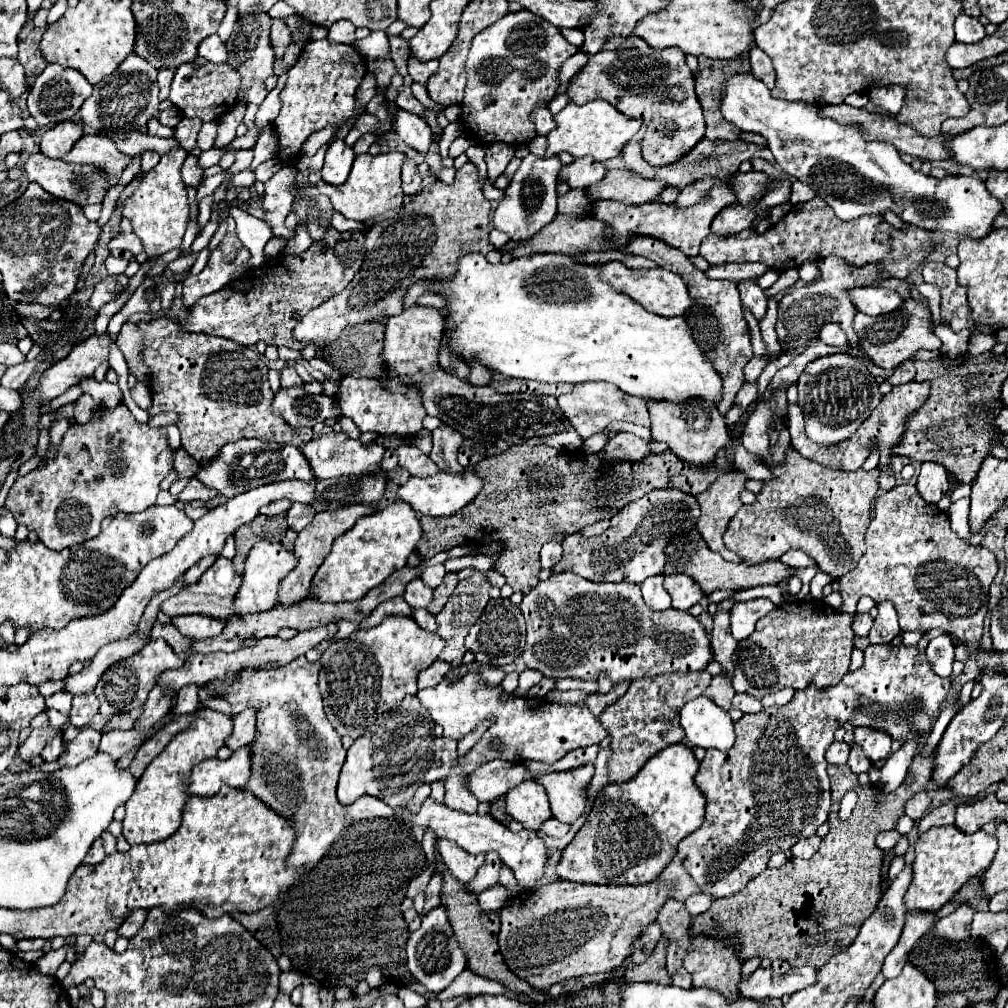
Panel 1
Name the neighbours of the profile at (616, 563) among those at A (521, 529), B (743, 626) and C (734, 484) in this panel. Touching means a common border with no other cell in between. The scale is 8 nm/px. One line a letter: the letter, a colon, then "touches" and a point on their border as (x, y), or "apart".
A: touches (650, 491)
B: apart
C: touches (700, 511)

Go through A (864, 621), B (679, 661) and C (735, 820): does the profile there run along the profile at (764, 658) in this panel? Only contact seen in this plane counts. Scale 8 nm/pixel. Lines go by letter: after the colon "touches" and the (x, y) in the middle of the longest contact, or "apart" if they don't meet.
A: touches (851, 627)
B: apart
C: touches (826, 686)

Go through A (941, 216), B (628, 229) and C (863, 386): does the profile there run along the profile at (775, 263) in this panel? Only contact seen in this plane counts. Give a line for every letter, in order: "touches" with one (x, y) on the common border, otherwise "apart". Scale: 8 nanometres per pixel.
A: touches (841, 219)
B: touches (701, 242)
C: apart

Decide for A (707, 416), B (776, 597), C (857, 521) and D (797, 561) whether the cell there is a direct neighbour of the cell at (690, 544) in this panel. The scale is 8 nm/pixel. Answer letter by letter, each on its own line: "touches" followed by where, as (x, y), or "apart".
A: apart
B: touches (761, 585)
C: touches (759, 563)
D: touches (786, 564)

